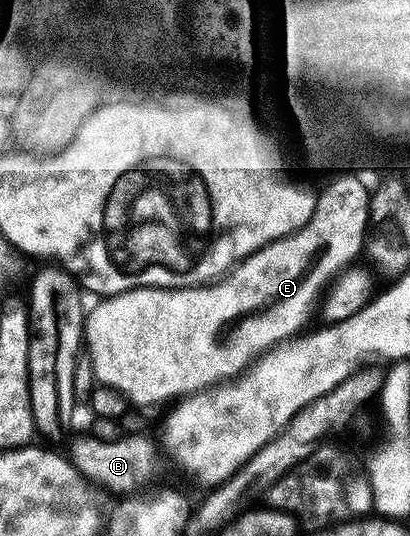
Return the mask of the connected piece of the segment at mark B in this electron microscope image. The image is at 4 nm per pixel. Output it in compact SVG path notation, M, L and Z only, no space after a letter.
M91 433L81 435L67 450L73 468L88 479L90 484L110 491L116 497L133 497L141 491L157 475L161 467L161 459L157 456L157 447L145 435L122 434L115 441L99 441Z

